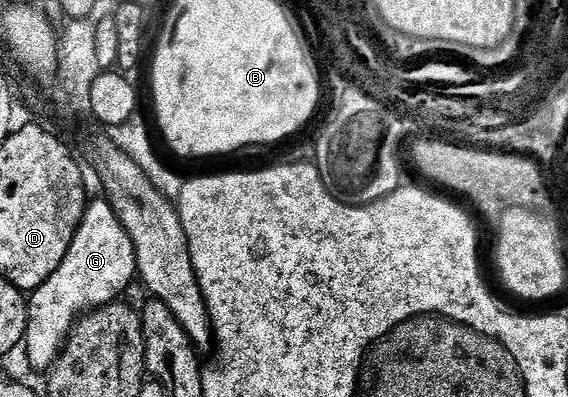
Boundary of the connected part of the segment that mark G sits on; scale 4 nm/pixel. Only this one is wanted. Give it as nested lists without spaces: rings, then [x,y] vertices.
[[[107,201],[90,202],[79,229],[67,249],[67,257],[31,292],[27,299],[29,320],[25,326],[27,357],[34,372],[48,372],[57,362],[78,319],[120,300],[137,275],[137,258],[133,242],[123,229],[117,214]]]

